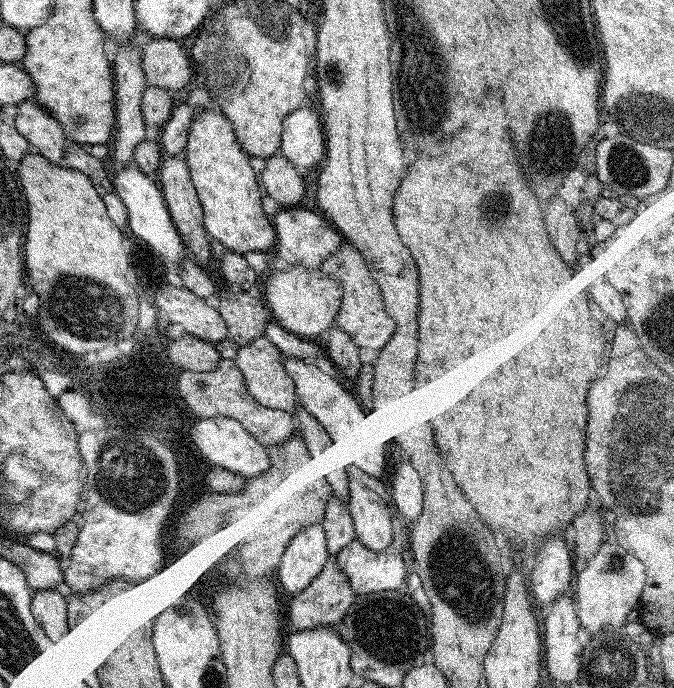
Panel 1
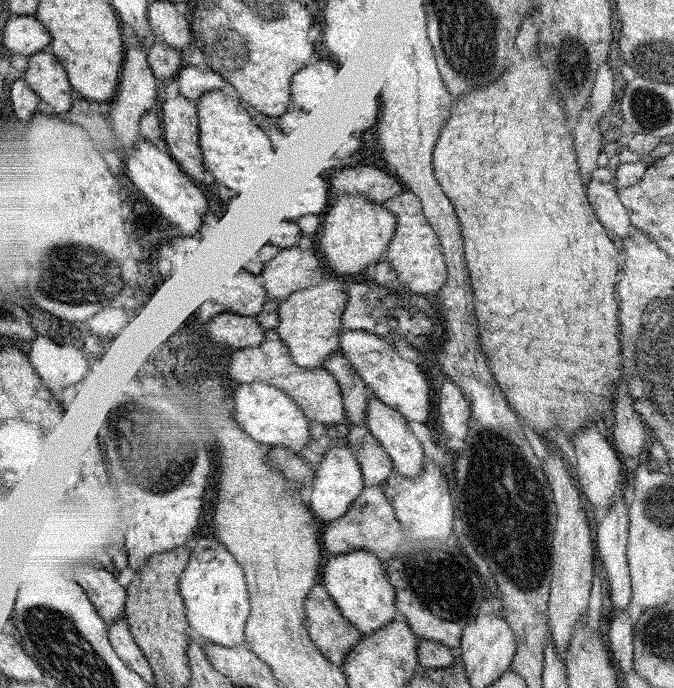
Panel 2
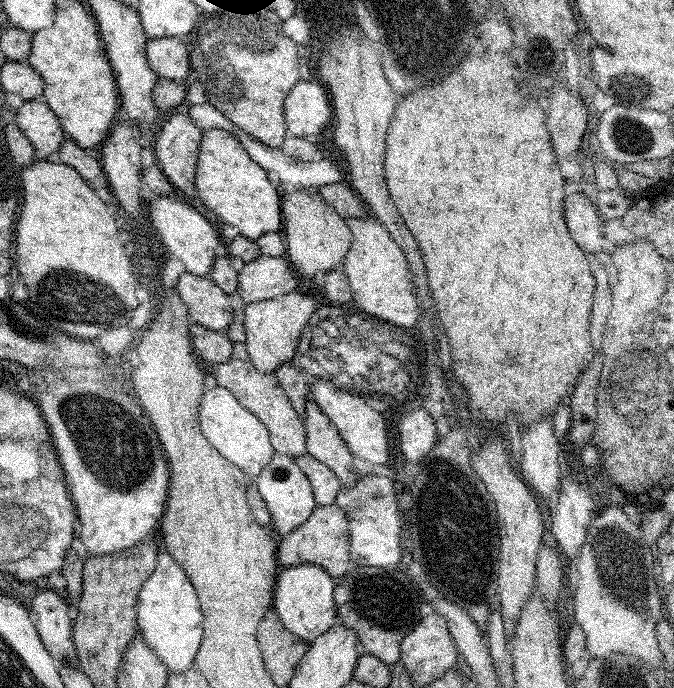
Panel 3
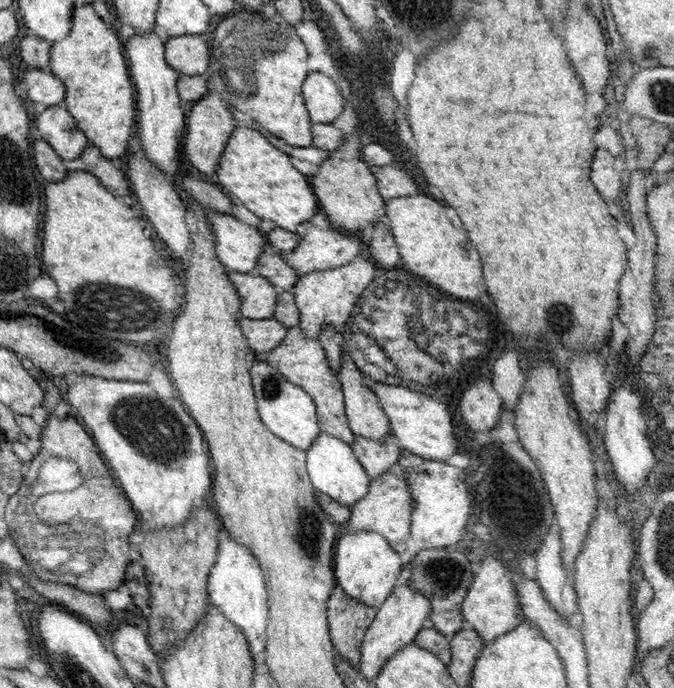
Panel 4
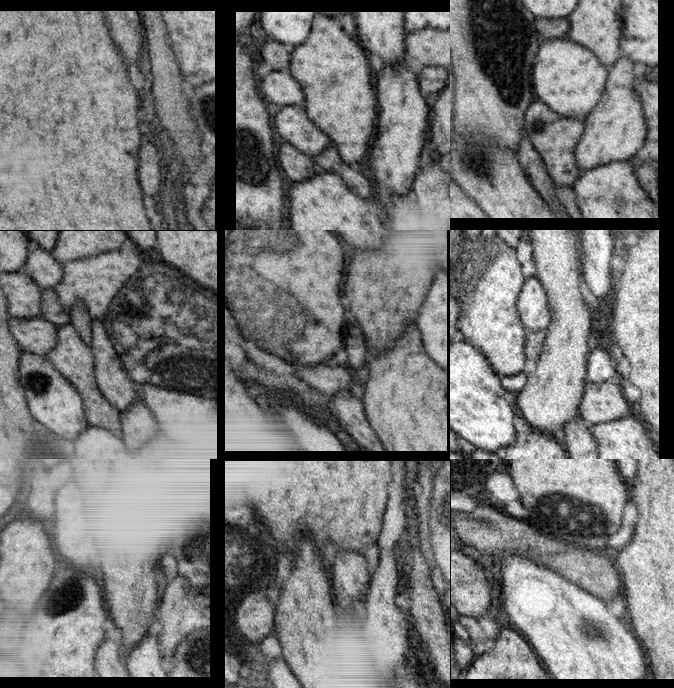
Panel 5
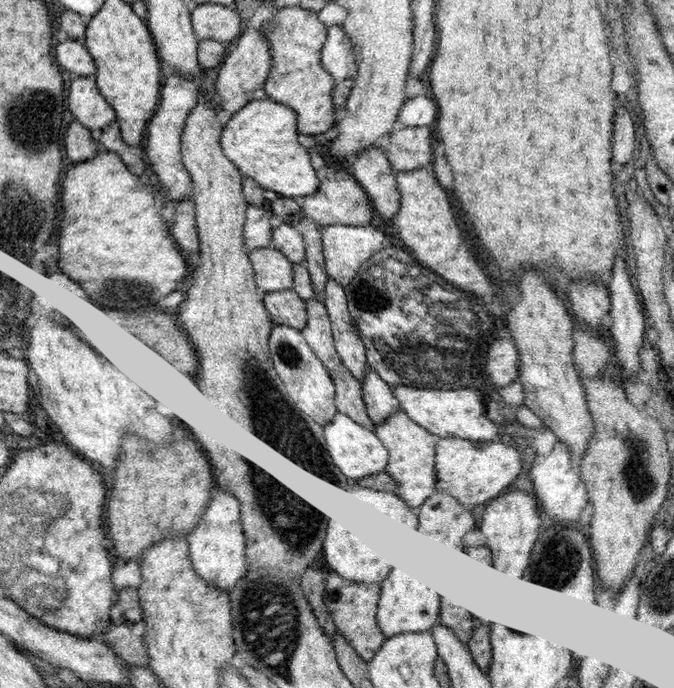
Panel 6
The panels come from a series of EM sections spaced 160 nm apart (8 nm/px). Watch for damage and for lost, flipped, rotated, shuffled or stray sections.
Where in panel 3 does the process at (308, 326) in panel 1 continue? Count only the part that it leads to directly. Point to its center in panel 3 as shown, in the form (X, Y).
(318, 241)

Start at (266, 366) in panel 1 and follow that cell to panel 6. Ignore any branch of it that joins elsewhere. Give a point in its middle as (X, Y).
(343, 248)

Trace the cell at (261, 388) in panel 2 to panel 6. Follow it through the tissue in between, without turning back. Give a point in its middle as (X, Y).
(308, 382)

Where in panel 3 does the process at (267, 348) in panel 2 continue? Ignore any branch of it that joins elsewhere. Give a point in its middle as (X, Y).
(260, 393)

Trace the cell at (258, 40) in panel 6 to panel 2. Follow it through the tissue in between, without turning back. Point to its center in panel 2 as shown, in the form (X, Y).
(179, 120)

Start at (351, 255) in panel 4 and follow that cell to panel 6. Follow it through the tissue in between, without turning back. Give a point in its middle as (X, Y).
(340, 199)

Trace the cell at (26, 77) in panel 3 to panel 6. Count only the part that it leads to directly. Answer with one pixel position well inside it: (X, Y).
(71, 56)

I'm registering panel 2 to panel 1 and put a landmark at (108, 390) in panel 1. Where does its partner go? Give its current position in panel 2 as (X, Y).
(95, 352)

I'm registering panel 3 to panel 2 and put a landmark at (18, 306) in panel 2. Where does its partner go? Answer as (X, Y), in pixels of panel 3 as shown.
(11, 317)

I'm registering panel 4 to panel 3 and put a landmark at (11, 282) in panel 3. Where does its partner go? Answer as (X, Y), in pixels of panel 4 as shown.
(37, 293)

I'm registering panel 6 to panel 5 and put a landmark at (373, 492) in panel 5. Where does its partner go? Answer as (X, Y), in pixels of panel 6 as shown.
(608, 253)

